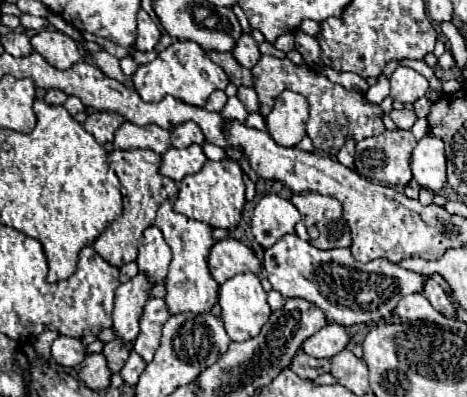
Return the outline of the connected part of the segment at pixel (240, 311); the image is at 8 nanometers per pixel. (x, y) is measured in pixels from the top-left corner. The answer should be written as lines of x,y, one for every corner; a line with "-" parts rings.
254,273
234,275
224,285
220,285
218,301
222,307
222,321
224,321
226,333
232,341
248,341
254,335
258,335
262,325
268,321
268,317
272,313
266,303
266,291
262,289
258,275
254,275

